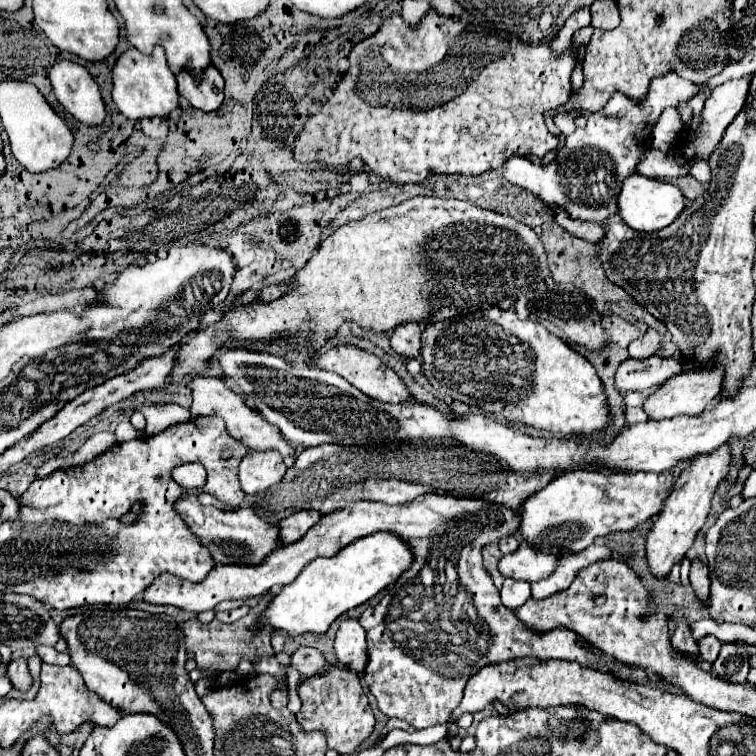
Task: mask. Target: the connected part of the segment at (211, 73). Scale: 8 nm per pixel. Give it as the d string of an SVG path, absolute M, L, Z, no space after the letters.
M214 67L204 71L204 81L200 85L196 85L192 77L188 77L186 73L180 73L176 79L178 79L178 93L186 97L192 103L192 107L200 111L216 111L222 105L224 79Z

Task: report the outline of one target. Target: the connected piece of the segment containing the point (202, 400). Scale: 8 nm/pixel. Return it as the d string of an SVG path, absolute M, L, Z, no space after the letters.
M198 377L192 381L192 397L194 397L194 403L190 407L190 413L192 413L192 419L196 417L204 417L204 415L218 415L226 421L226 427L228 427L228 433L242 441L248 449L252 451L278 451L282 457L288 457L288 455L296 455L296 449L282 437L280 429L272 423L268 423L258 411L250 409L244 399L240 395L236 395L234 391L230 391L226 387L226 383L222 379L212 379L212 377Z

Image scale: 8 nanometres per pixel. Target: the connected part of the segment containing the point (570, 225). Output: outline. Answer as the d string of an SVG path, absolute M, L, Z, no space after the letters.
M556 209L556 223L564 225L566 231L570 231L572 235L580 237L582 241L588 241L592 245L600 243L606 235L604 231L604 225L602 223L586 223L586 221L568 221L568 217L564 217L564 211L562 209Z

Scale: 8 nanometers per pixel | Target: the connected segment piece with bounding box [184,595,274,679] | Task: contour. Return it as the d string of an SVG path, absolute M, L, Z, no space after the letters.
M266 595L246 617L242 617L236 623L220 623L218 619L214 619L208 625L198 623L196 617L190 617L184 623L184 635L186 635L186 649L194 651L196 655L196 665L200 671L206 671L206 677L218 677L224 671L236 671L238 663L242 657L246 657L248 661L256 661L258 657L272 657L274 649L270 645L270 633L260 633L260 637L248 637L248 625L252 625L252 621L256 621L256 613L260 613L260 609L264 609L264 605L268 605L268 601L272 599L272 595Z

